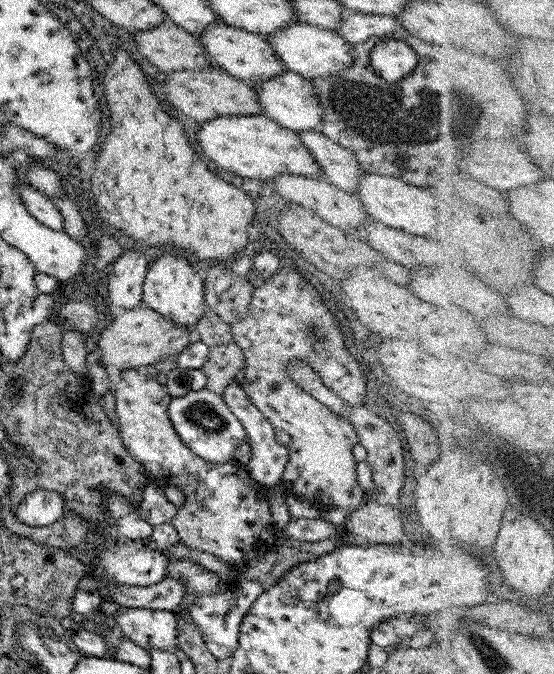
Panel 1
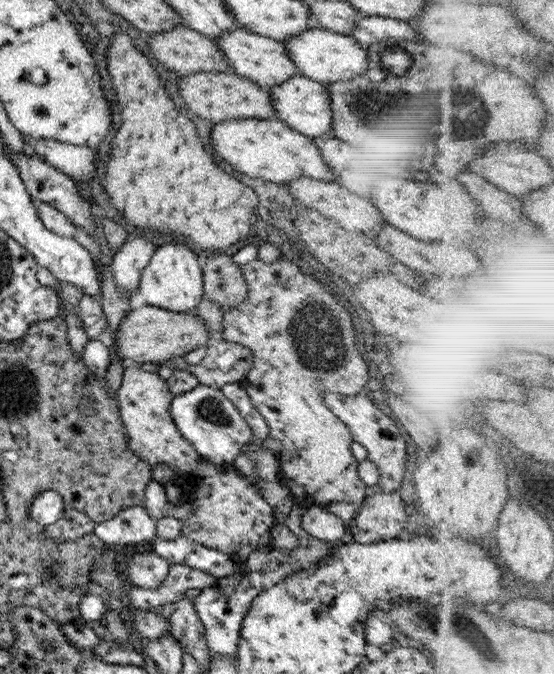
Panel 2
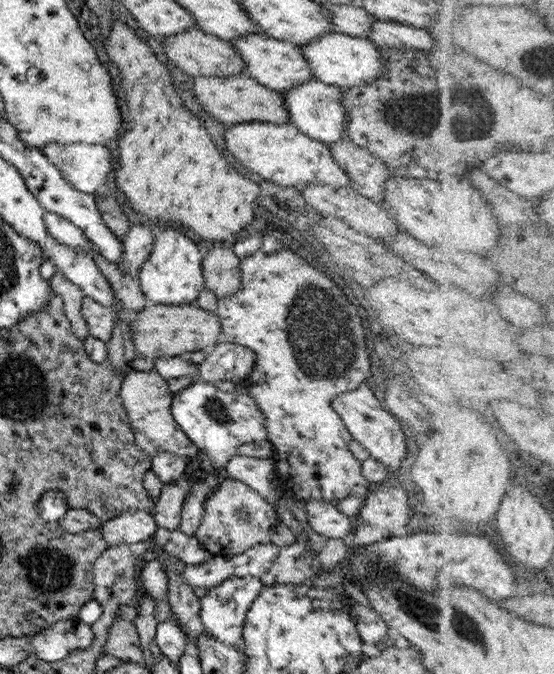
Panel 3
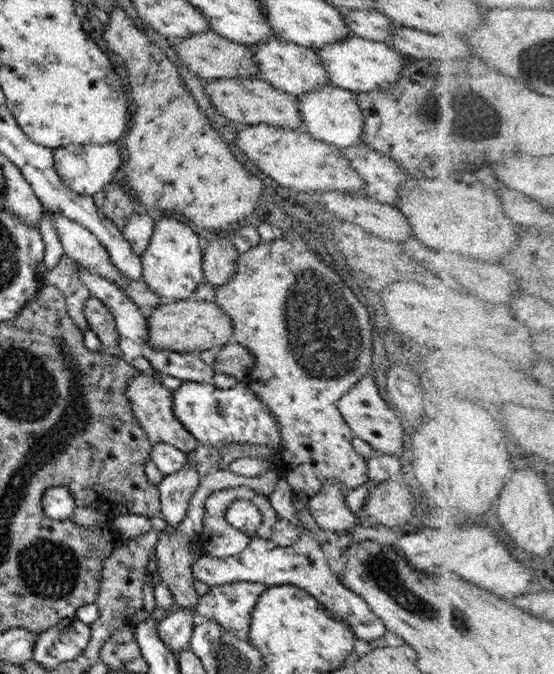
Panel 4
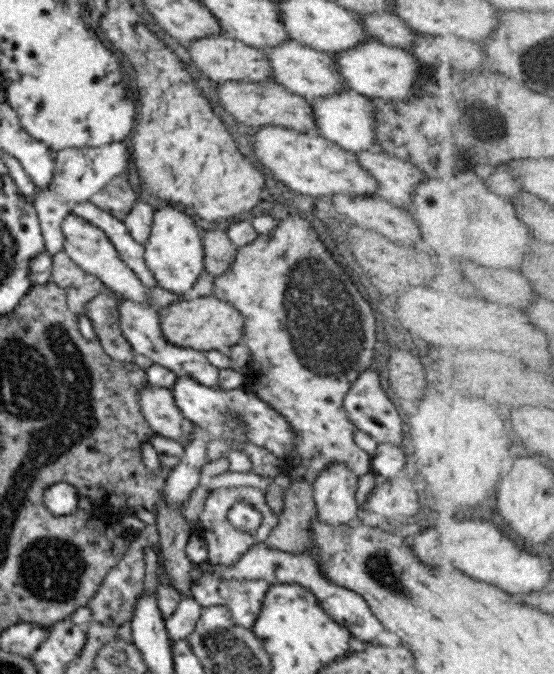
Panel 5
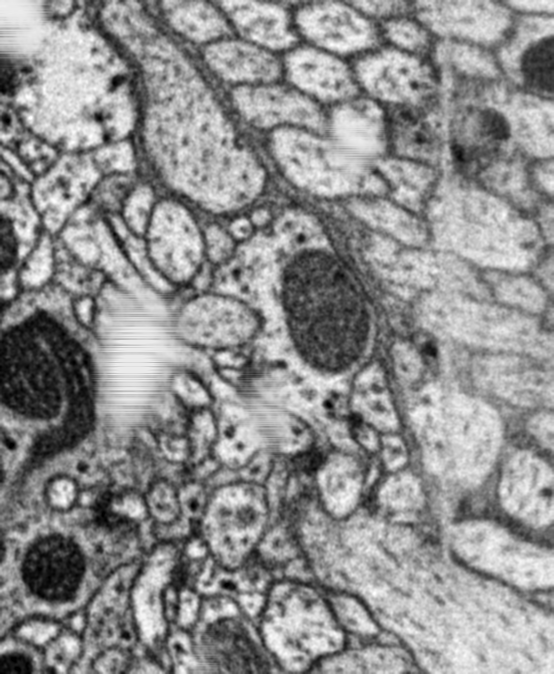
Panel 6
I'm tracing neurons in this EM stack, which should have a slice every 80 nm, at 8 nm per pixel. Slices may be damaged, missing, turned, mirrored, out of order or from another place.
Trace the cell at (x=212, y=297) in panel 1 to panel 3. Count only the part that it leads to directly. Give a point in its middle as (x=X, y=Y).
(x=221, y=266)

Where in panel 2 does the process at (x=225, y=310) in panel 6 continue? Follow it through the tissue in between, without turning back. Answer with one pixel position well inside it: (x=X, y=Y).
(x=148, y=335)

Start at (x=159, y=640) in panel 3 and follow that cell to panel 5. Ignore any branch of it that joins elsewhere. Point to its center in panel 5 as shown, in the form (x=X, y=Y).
(x=179, y=625)

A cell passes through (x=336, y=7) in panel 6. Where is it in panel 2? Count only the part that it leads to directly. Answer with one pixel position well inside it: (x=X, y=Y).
(x=258, y=9)

